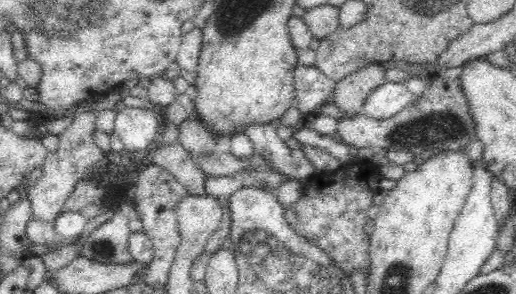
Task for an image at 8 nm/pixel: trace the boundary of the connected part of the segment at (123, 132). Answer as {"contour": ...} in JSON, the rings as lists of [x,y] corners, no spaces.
{"contour":[[[125,106],[115,116],[115,133],[127,152],[152,147],[163,126],[160,111]]]}

